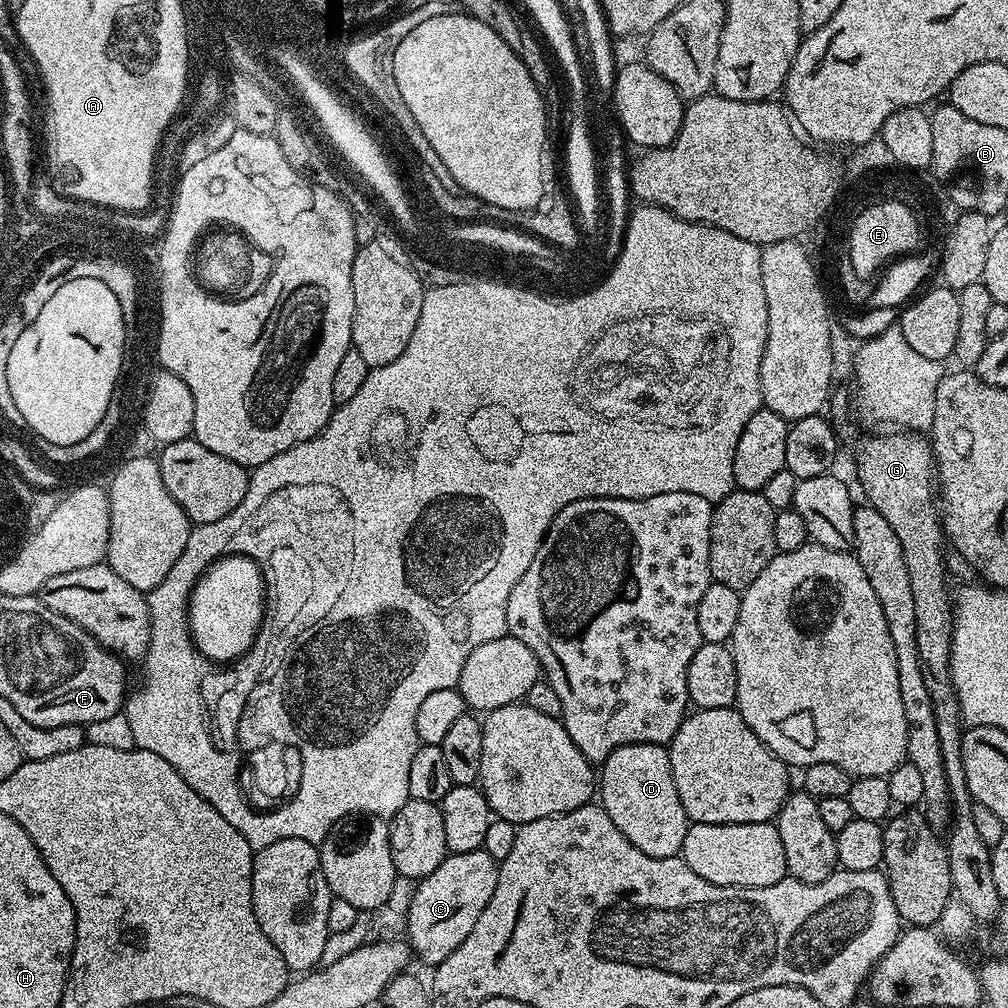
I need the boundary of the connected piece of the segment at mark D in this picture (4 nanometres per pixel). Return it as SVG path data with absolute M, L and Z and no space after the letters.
M663 744L618 746L598 768L598 803L610 814L610 822L650 858L680 856L689 818L678 798L668 749Z

